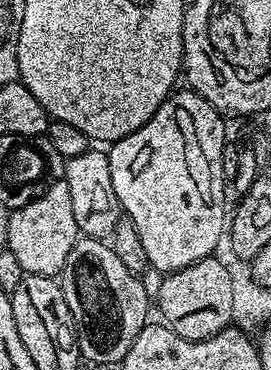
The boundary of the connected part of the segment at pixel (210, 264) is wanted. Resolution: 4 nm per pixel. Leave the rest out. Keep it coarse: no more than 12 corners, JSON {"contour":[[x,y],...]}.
{"contour":[[213,256],[165,273],[163,325],[191,342],[229,329],[233,285]]}

